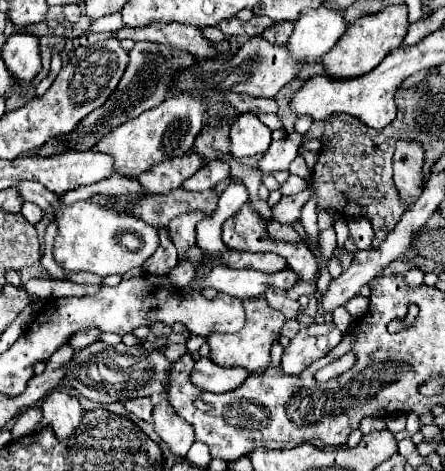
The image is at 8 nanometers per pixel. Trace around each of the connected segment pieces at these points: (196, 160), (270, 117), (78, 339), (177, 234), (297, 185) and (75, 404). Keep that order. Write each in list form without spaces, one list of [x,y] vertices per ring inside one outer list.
[[[191,154],[191,158],[187,156],[169,158],[167,162],[159,162],[155,170],[147,170],[147,174],[139,174],[139,178],[135,180],[141,182],[141,186],[145,190],[151,190],[153,194],[167,194],[167,190],[179,188],[201,166],[203,160],[195,154]]]
[[[251,110],[251,112],[255,112],[255,115],[259,116],[259,118],[261,118],[261,120],[263,120],[263,123],[271,131],[278,130],[282,127],[282,122],[276,114],[257,112],[257,110]]]
[[[91,328],[91,330],[81,330],[81,332],[77,332],[77,334],[73,334],[73,336],[71,336],[69,344],[71,344],[73,348],[81,350],[81,348],[85,348],[85,346],[89,346],[89,344],[97,342],[101,334],[103,334],[103,332],[101,332],[101,330],[95,330],[95,328]]]
[[[193,212],[193,214],[181,214],[169,222],[169,234],[173,244],[179,250],[179,262],[187,260],[187,250],[195,248],[195,226],[205,218],[203,212]]]
[[[289,176],[289,180],[285,182],[285,186],[283,186],[281,190],[283,190],[283,194],[285,194],[285,196],[289,196],[289,194],[303,192],[305,188],[307,188],[307,182],[305,182],[305,178],[301,178],[301,176]]]
[[[53,390],[41,402],[41,410],[43,410],[41,424],[51,426],[59,440],[67,440],[75,432],[75,428],[81,424],[85,414],[79,400],[61,390]]]

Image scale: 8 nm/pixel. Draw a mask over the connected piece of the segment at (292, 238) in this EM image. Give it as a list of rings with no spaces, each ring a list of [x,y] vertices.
[[[267,222],[267,232],[273,240],[283,240],[283,242],[299,242],[301,236],[295,232],[291,224],[277,224],[277,222]]]

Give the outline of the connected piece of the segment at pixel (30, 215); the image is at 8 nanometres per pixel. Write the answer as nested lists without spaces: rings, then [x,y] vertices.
[[[25,202],[23,208],[21,208],[21,214],[27,218],[27,222],[37,224],[41,220],[41,216],[43,216],[43,210],[39,210],[39,206],[35,206],[31,202]]]

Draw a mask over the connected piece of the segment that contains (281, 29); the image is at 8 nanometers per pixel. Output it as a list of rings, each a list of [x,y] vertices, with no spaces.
[[[277,22],[263,32],[263,38],[267,38],[271,44],[285,44],[287,38],[291,36],[291,30],[293,30],[291,22]]]

